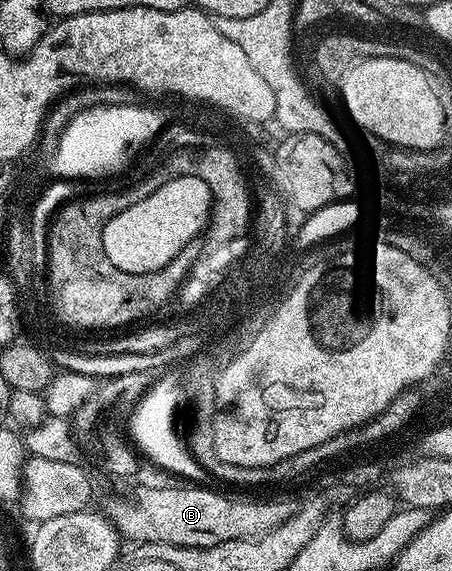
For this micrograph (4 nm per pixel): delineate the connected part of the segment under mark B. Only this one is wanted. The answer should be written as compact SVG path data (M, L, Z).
M186 487L190 489L140 489L133 495L132 501L127 501L124 497L116 497L113 501L108 501L102 508L102 513L110 522L113 529L120 534L121 538L132 540L132 543L147 543L149 541L157 541L158 543L166 543L167 545L177 545L178 547L214 547L218 543L228 543L234 539L244 539L246 537L260 537L268 530L278 527L287 517L292 516L294 505L288 501L235 501L232 497L227 497L224 493L215 493L209 487Z

